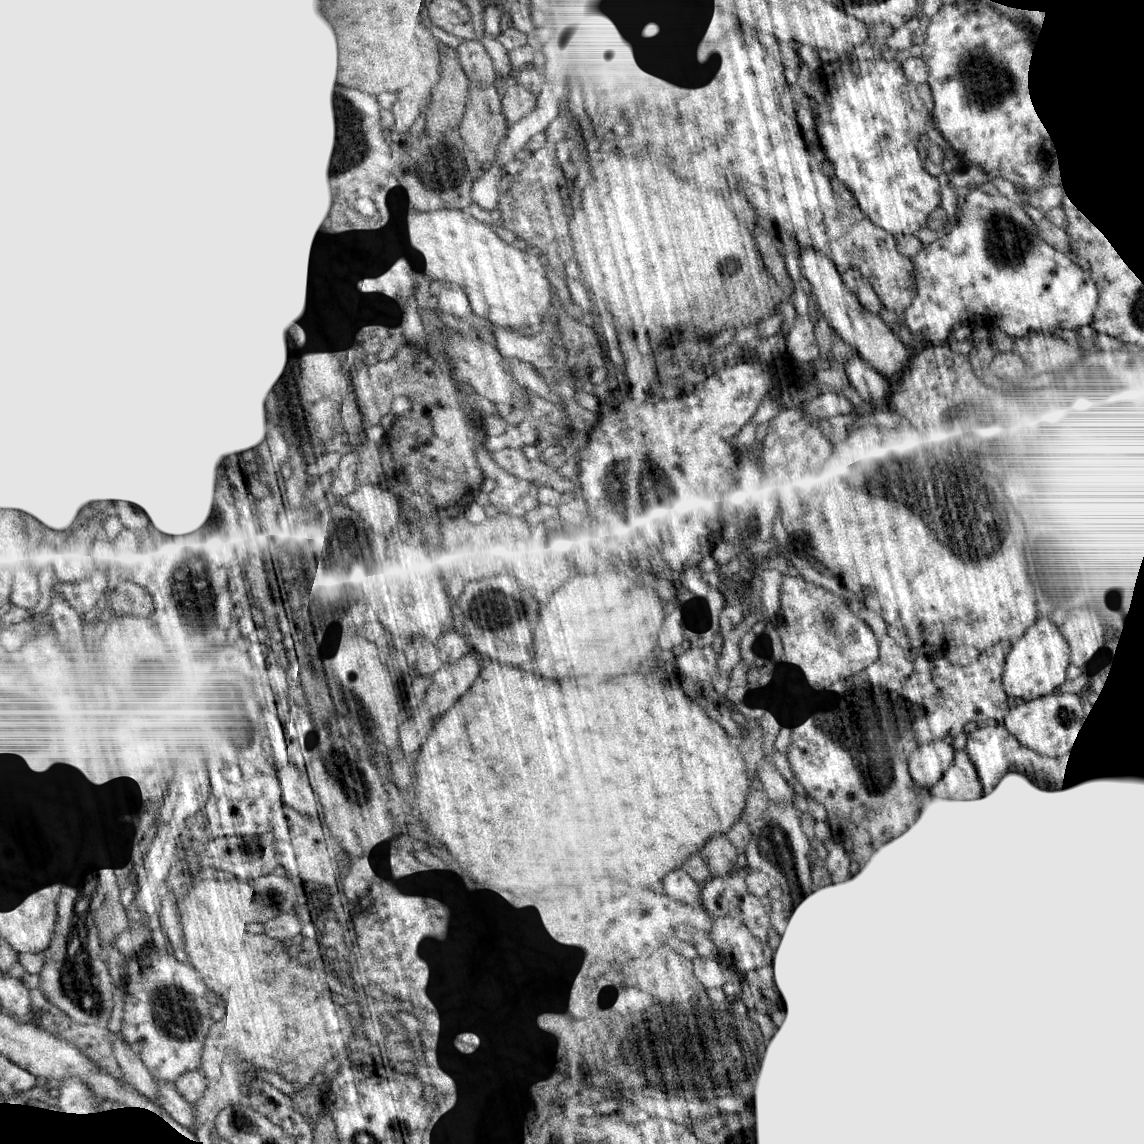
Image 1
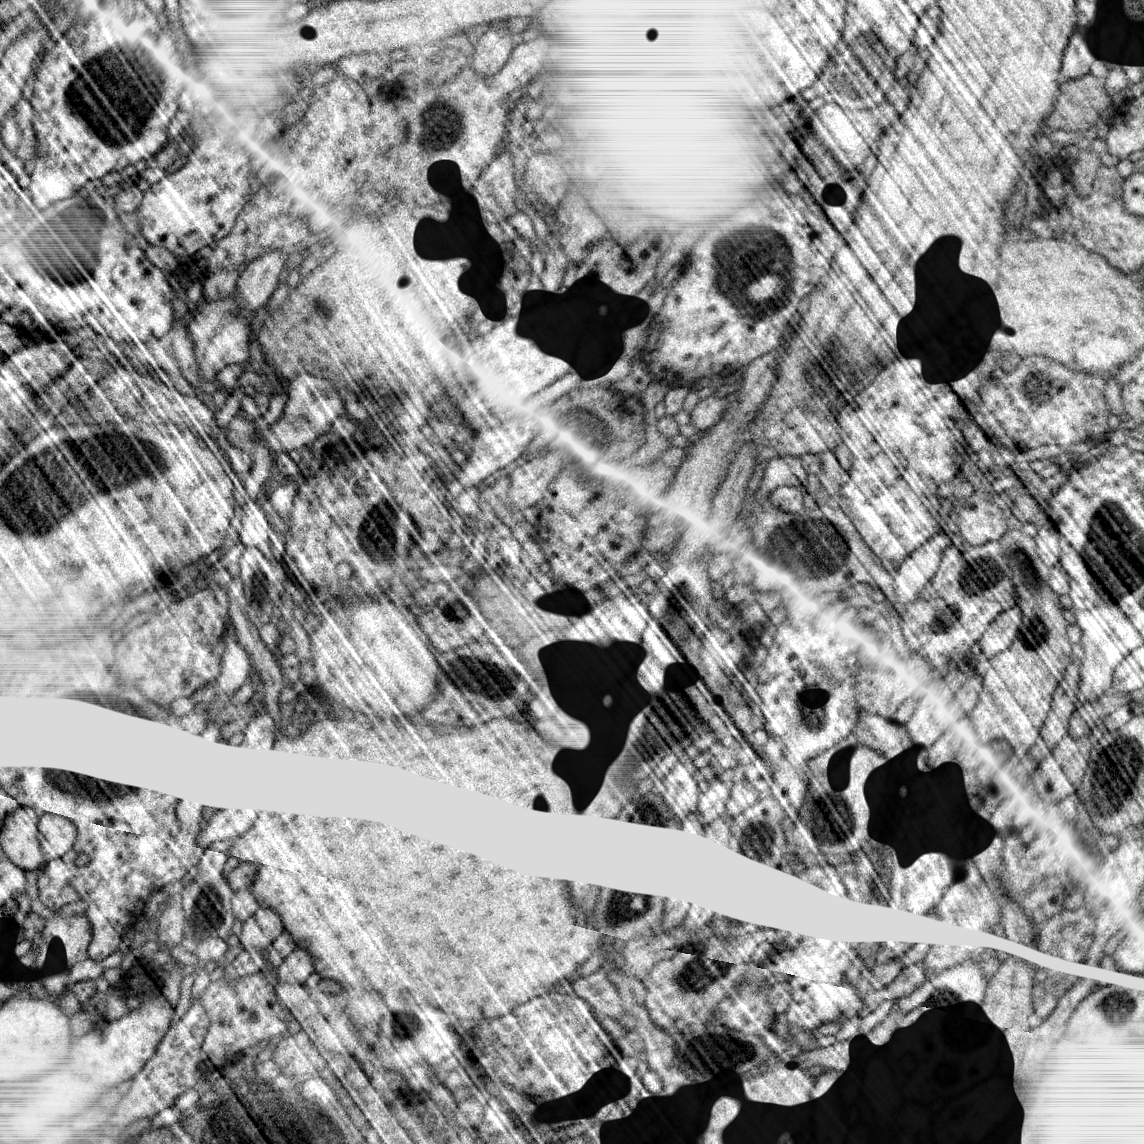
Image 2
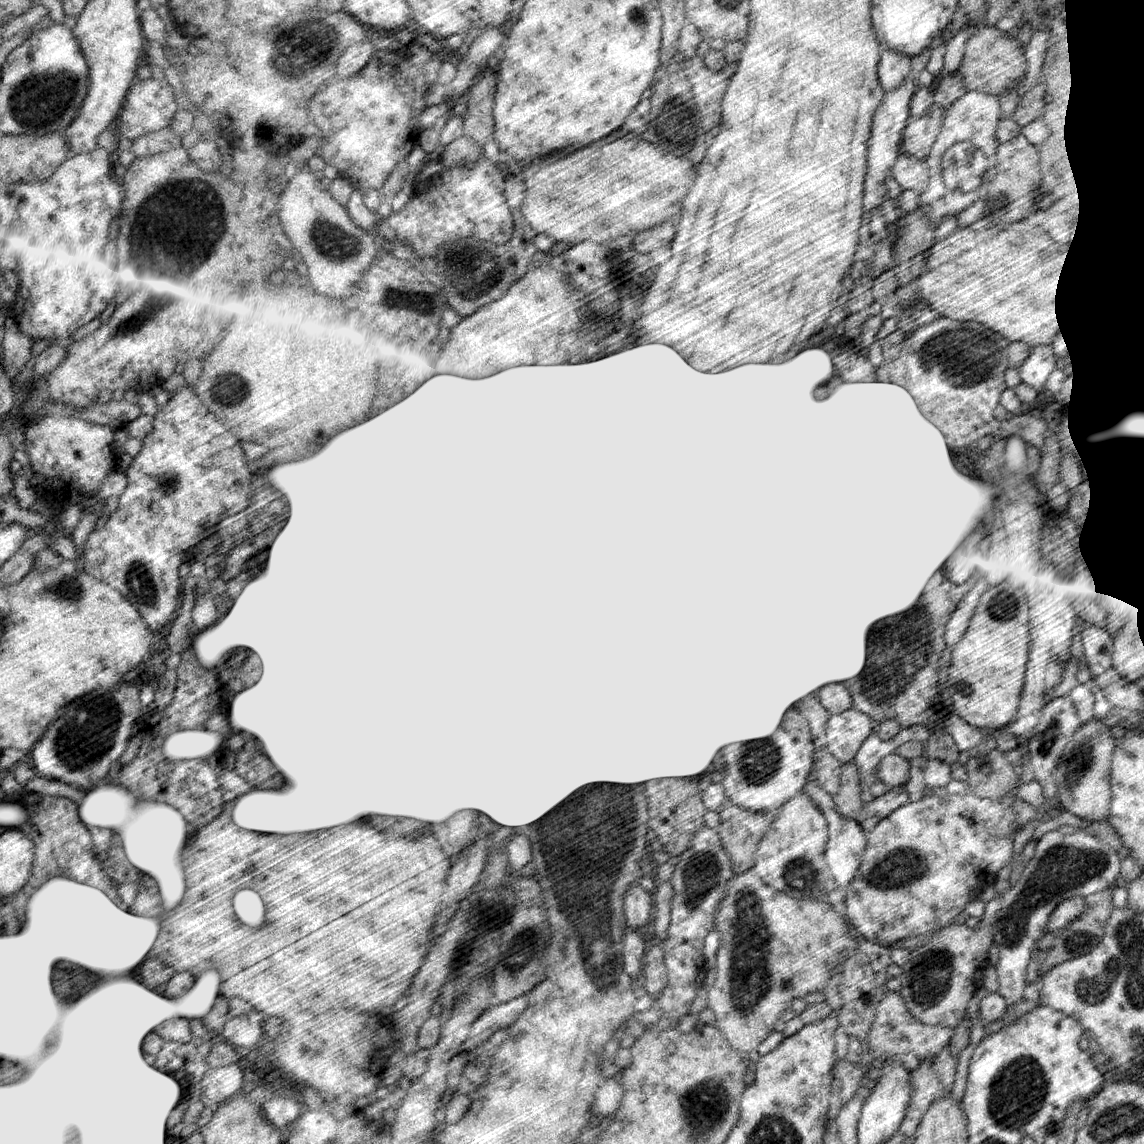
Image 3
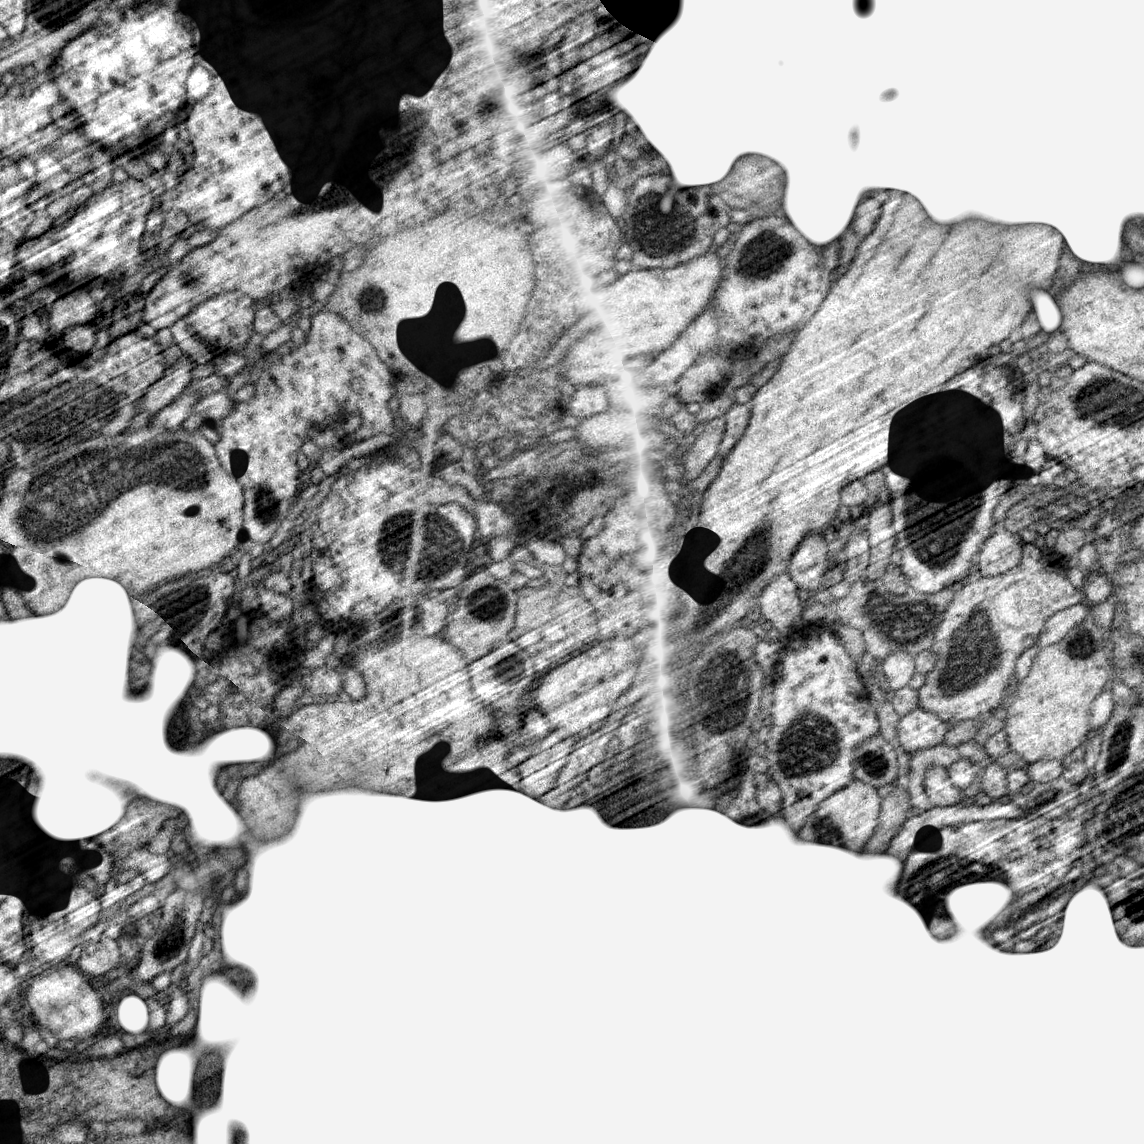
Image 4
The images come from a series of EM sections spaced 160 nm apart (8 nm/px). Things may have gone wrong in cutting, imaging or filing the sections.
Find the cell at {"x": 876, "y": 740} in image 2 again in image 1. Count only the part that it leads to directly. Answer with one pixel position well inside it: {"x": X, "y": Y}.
{"x": 80, "y": 598}

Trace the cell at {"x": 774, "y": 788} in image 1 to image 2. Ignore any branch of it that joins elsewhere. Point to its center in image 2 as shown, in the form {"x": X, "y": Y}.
{"x": 226, "y": 824}

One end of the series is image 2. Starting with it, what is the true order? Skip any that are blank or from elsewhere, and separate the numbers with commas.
2, 1, 4, 3

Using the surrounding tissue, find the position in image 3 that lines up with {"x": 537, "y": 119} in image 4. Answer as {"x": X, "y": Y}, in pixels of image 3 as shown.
{"x": 330, "y": 190}

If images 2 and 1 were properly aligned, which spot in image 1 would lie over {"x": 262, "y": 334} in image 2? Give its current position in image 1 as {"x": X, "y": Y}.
{"x": 802, "y": 302}

